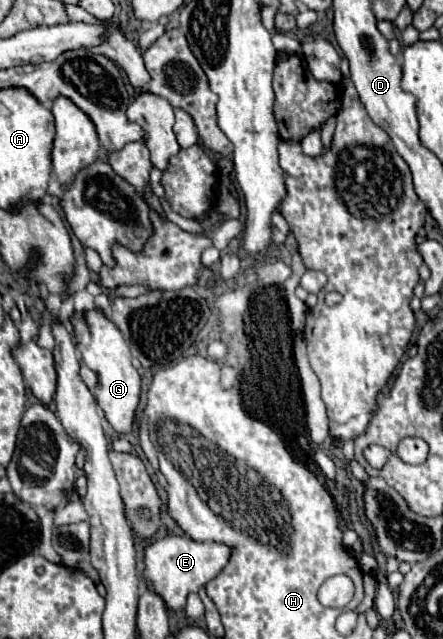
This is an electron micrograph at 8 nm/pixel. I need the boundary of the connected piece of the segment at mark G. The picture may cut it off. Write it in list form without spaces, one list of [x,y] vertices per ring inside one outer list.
[[[101,309],[75,311],[71,317],[71,323],[73,323],[73,339],[77,349],[81,351],[83,363],[97,373],[97,385],[93,395],[99,407],[103,409],[109,425],[117,433],[131,433],[133,417],[135,417],[135,409],[137,409],[139,393],[141,393],[141,377],[131,363],[129,345],[125,343],[117,325]]]

